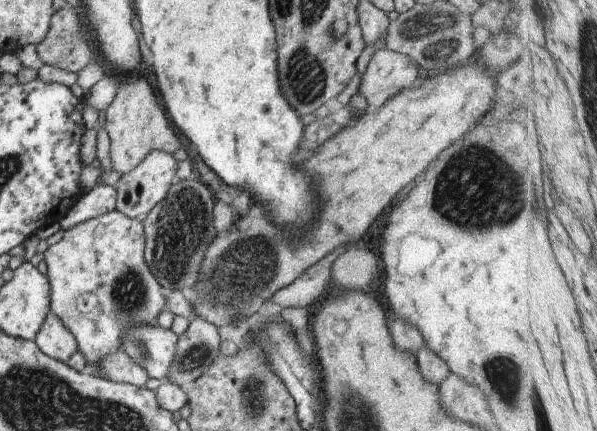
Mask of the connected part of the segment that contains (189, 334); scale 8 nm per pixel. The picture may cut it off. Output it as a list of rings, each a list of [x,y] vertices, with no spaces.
[[[196,317],[189,322],[185,332],[179,334],[176,342],[168,382],[185,388],[208,370],[221,354],[218,328],[204,317]]]

